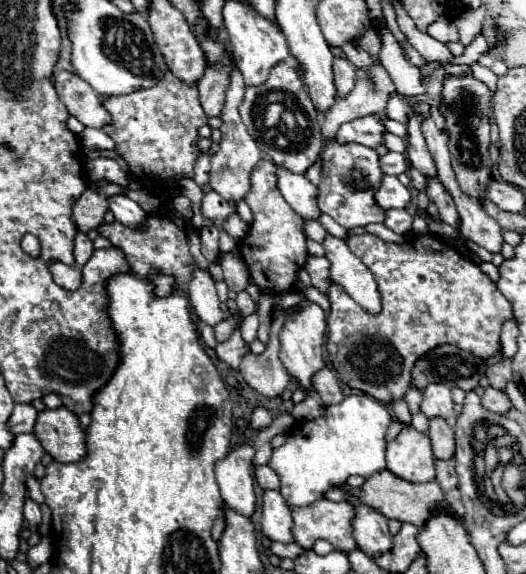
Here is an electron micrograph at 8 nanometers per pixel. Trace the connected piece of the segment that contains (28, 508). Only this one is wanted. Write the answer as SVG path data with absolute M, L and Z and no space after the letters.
M29 497L25 499L25 507L23 507L23 517L27 519L29 525L39 525L41 523L41 509L35 501L31 501Z

